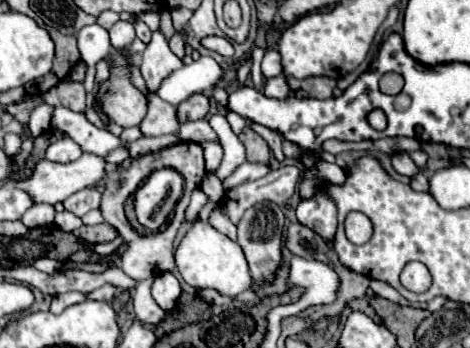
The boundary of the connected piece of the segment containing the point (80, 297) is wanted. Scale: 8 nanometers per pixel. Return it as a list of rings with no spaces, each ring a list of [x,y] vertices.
[[[77,291],[55,295],[55,297],[53,297],[53,303],[51,303],[51,311],[53,311],[53,313],[61,313],[65,307],[75,305],[75,303],[81,303],[81,301],[85,301],[85,299],[87,299],[87,293],[77,293]]]

